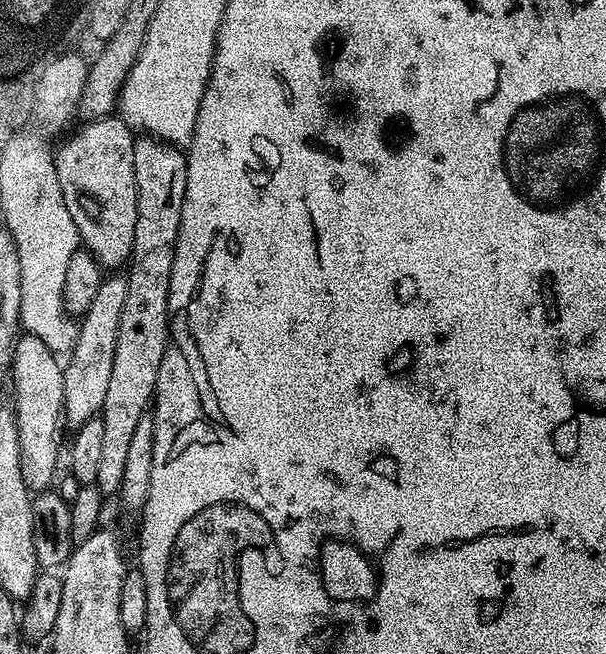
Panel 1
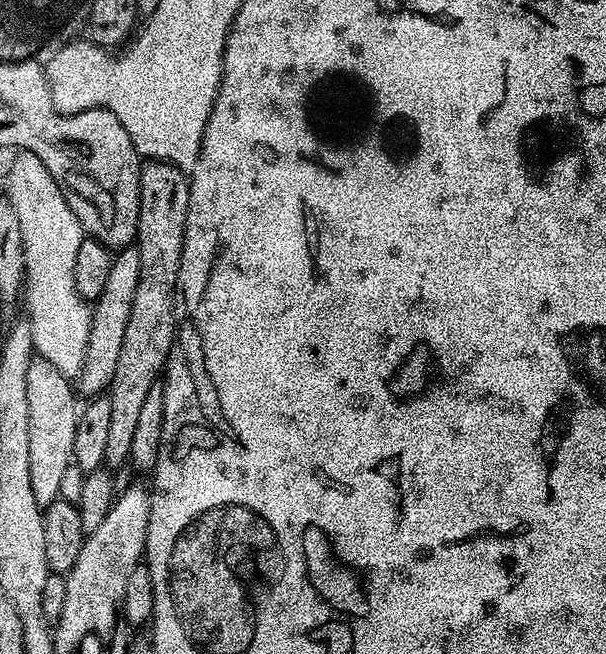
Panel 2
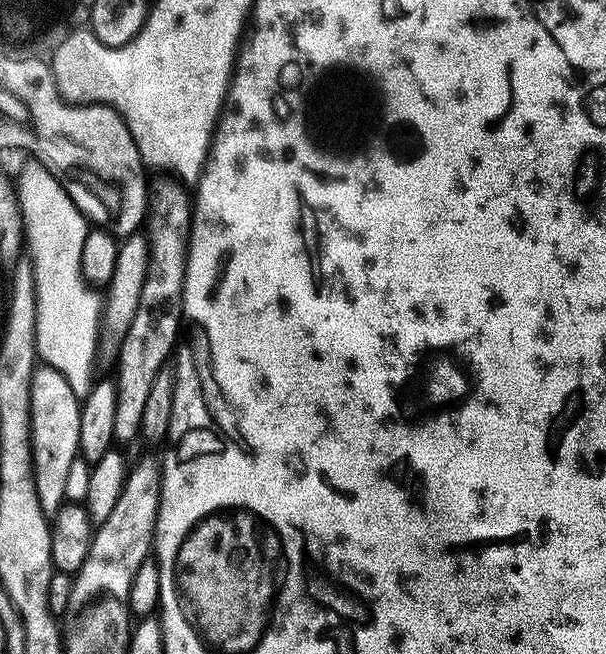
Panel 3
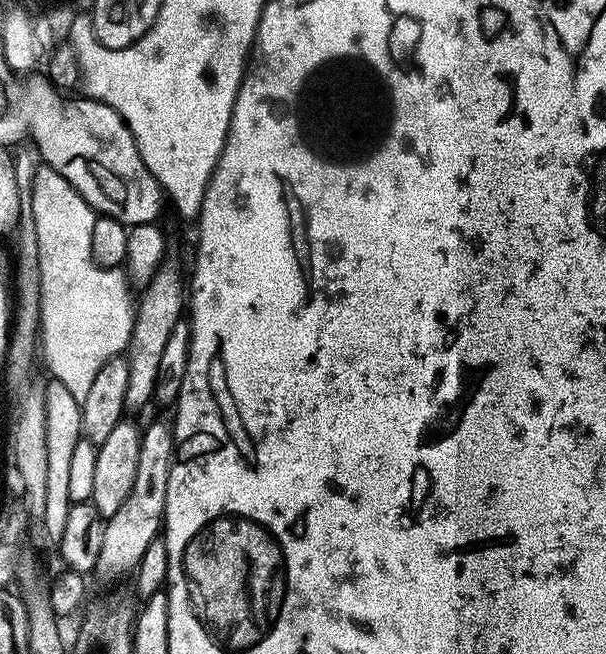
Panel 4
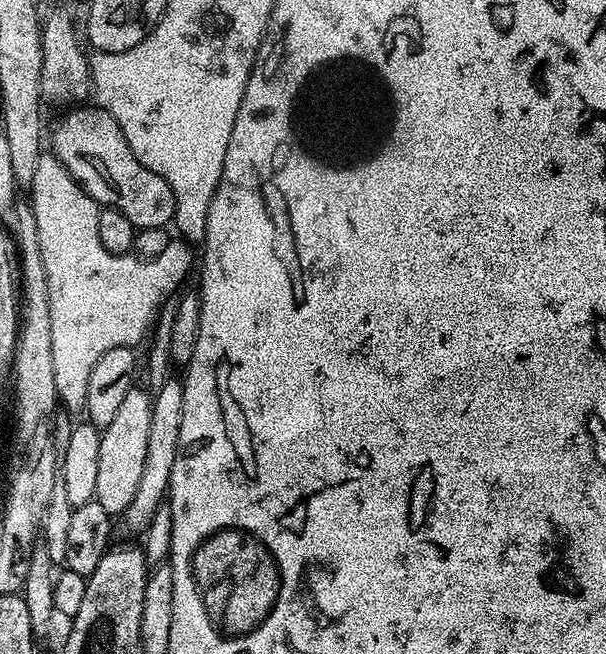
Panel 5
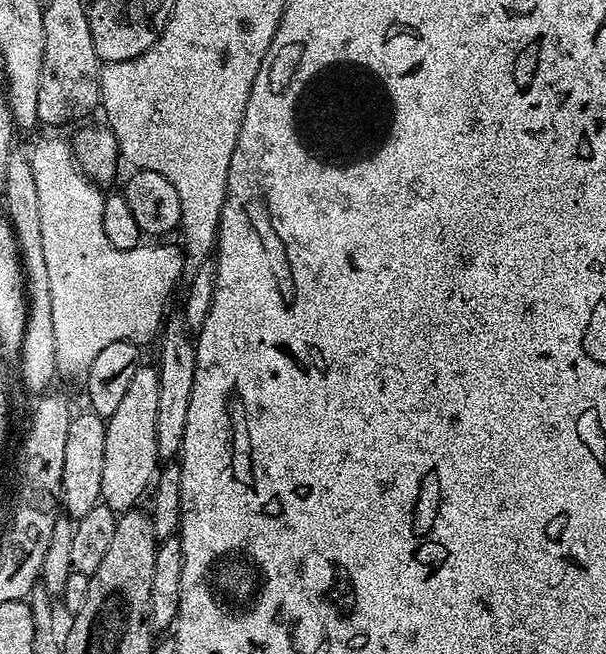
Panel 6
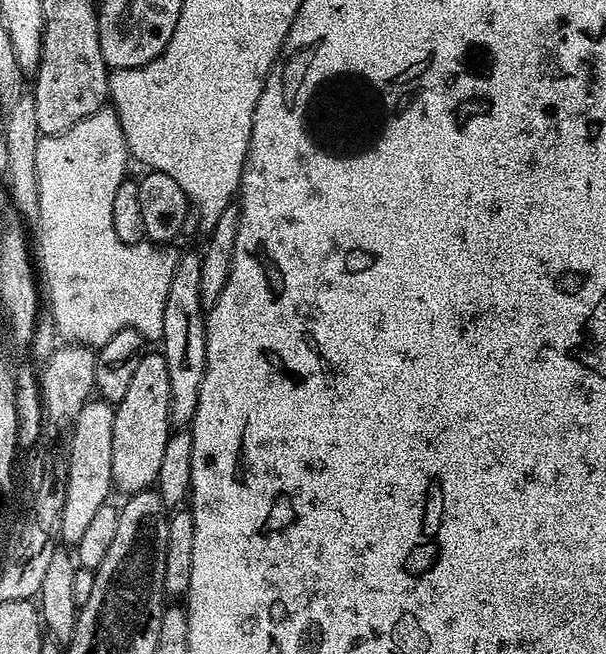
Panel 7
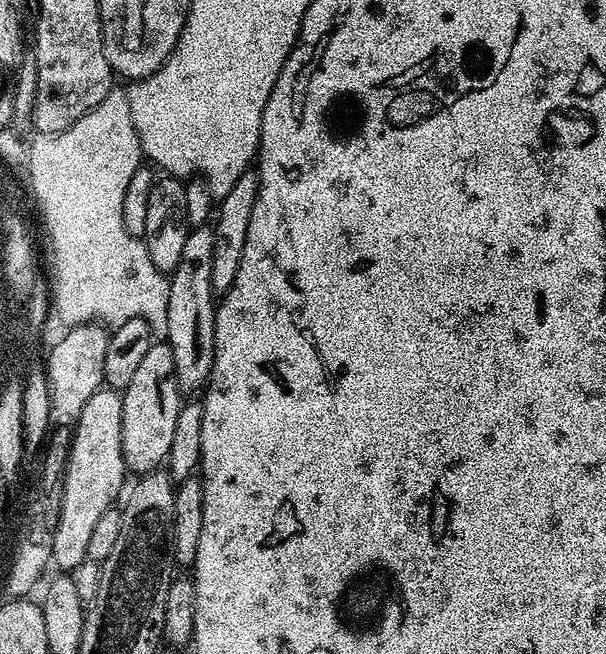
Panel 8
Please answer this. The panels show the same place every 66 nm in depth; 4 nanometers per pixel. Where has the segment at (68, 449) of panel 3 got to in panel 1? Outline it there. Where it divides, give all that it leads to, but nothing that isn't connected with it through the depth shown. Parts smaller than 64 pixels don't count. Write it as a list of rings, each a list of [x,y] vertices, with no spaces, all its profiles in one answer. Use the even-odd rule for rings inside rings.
[[[24,334],[16,341],[10,384],[16,387],[14,411],[21,442],[22,477],[32,494],[47,492],[53,487],[57,479],[56,467],[60,464],[64,370],[61,361],[56,360],[59,360],[57,353],[52,352],[50,346],[42,342],[42,338]]]

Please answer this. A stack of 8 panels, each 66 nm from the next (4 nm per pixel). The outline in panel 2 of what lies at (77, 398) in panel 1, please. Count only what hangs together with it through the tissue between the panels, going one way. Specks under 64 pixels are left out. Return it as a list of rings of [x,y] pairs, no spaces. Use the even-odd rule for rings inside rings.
[[[135,246],[119,249],[112,257],[110,275],[106,278],[106,290],[94,301],[93,310],[90,312],[92,325],[88,342],[84,346],[84,365],[78,374],[80,380],[79,391],[85,392],[85,397],[95,398],[107,389],[114,378],[114,370],[118,370],[118,354],[122,354],[122,338],[126,338],[126,322],[130,322],[130,306],[134,306],[134,290],[138,290],[138,274],[142,270],[142,262],[139,258],[139,250]]]

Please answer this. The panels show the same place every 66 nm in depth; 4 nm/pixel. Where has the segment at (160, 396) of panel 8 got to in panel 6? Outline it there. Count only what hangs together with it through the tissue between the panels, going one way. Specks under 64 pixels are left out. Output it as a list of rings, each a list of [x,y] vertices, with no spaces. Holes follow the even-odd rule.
[[[137,367],[126,395],[114,414],[107,417],[106,455],[102,457],[102,490],[100,499],[117,514],[133,511],[144,491],[157,478],[158,465],[158,384],[159,371],[155,367]]]

